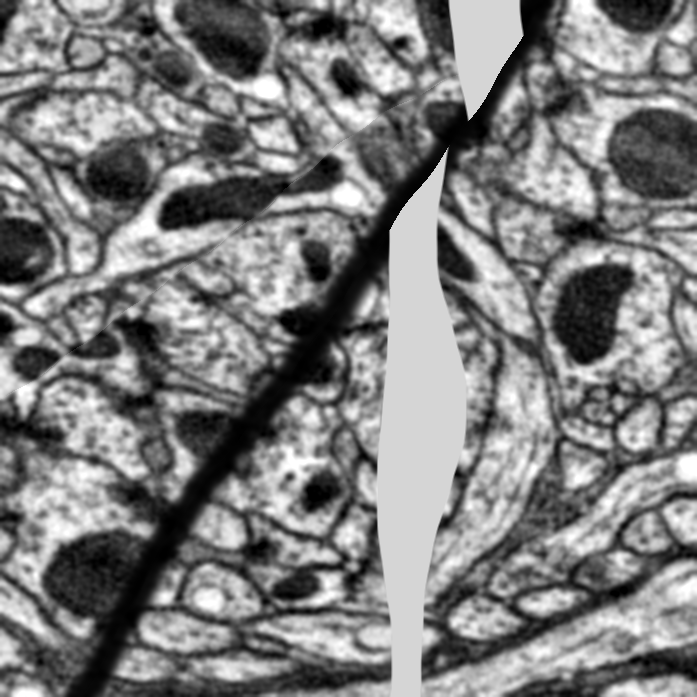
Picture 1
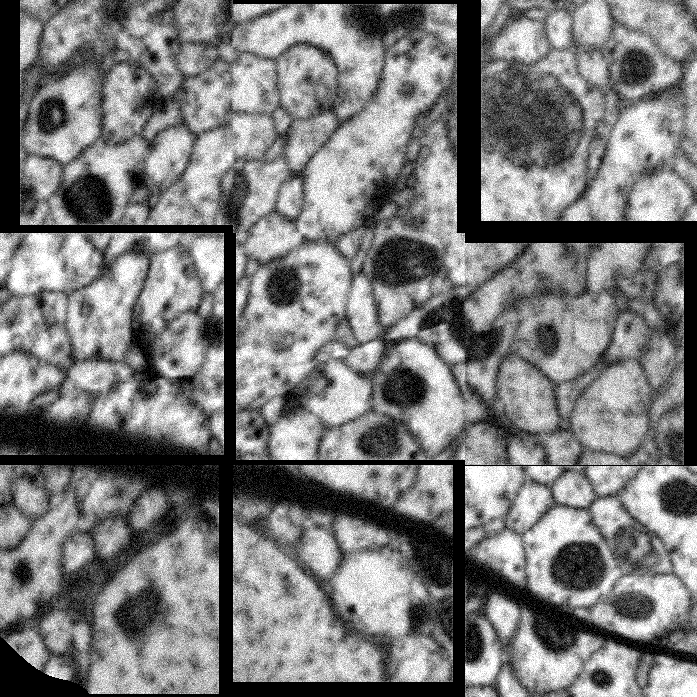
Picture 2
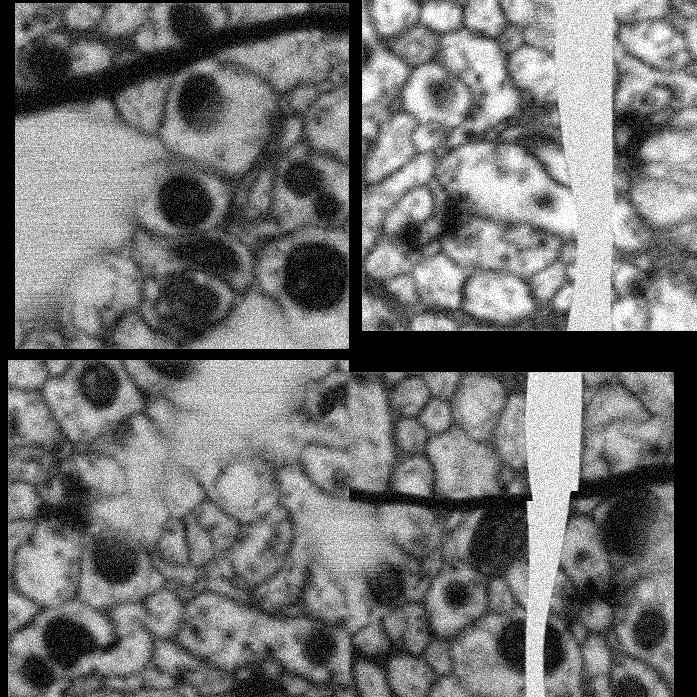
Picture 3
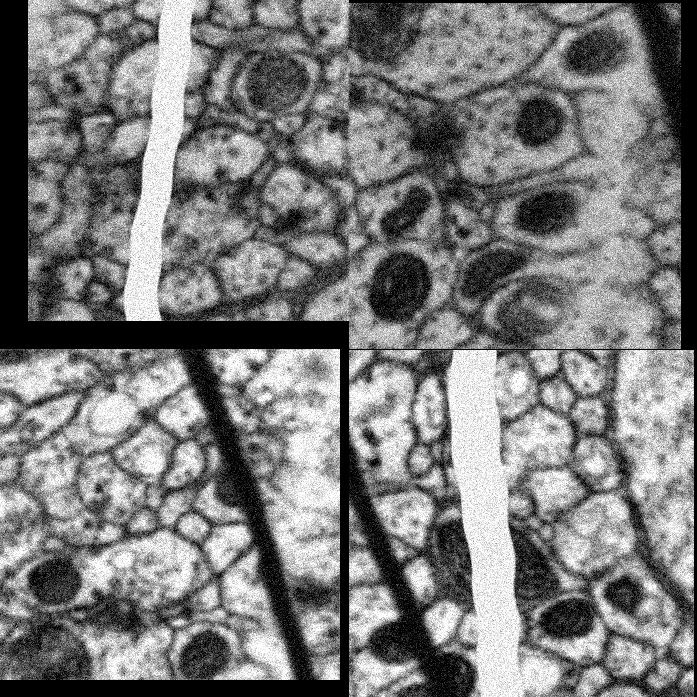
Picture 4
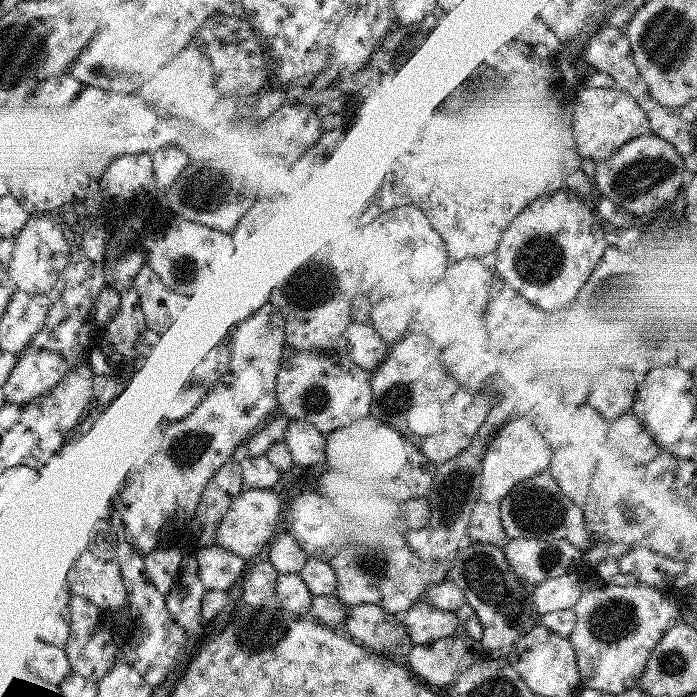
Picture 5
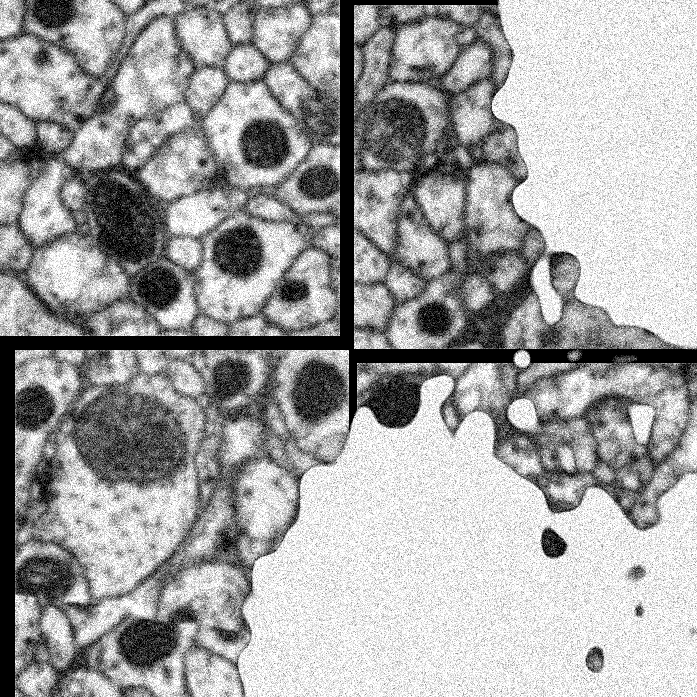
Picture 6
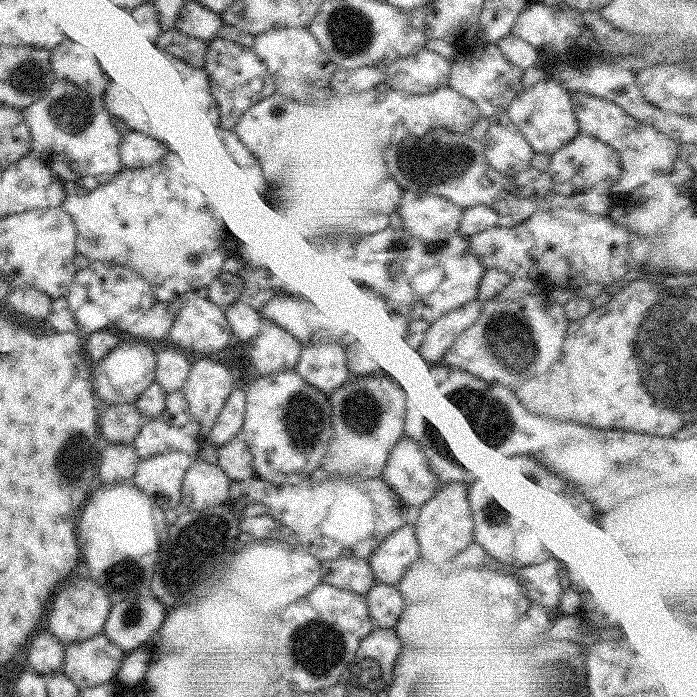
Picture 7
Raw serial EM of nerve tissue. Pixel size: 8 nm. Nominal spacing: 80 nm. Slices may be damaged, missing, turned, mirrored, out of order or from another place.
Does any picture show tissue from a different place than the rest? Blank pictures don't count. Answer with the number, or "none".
1

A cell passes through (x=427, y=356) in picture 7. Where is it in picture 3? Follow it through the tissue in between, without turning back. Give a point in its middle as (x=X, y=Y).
(x=124, y=17)

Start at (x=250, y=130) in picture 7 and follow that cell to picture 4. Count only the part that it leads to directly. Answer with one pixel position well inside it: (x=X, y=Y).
(x=35, y=142)

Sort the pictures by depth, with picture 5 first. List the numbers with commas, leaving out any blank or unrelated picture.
5, 3, 4, 6, 2, 7

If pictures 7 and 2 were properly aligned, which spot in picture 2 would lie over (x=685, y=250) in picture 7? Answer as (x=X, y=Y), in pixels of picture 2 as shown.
(x=419, y=75)

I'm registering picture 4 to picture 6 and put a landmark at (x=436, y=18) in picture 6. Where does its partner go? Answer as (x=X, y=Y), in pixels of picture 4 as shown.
(x=118, y=80)

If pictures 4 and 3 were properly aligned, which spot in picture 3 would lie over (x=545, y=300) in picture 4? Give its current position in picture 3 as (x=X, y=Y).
(x=176, y=296)

